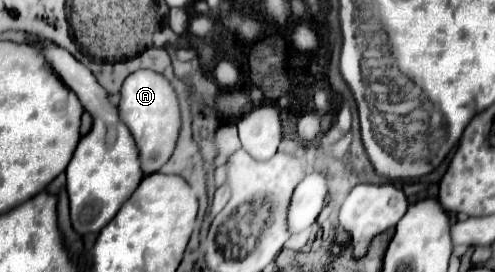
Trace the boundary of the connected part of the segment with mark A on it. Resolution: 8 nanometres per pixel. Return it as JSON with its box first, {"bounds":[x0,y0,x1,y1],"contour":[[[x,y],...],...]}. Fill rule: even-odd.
{"bounds":[117,69,181,175],"contour":[[[149,69],[131,73],[125,79],[119,95],[121,95],[119,105],[117,105],[119,117],[129,127],[129,131],[137,143],[143,173],[151,175],[163,167],[163,163],[171,157],[171,153],[175,149],[175,141],[179,135],[179,127],[181,127],[177,95],[163,75],[149,71]]]}

